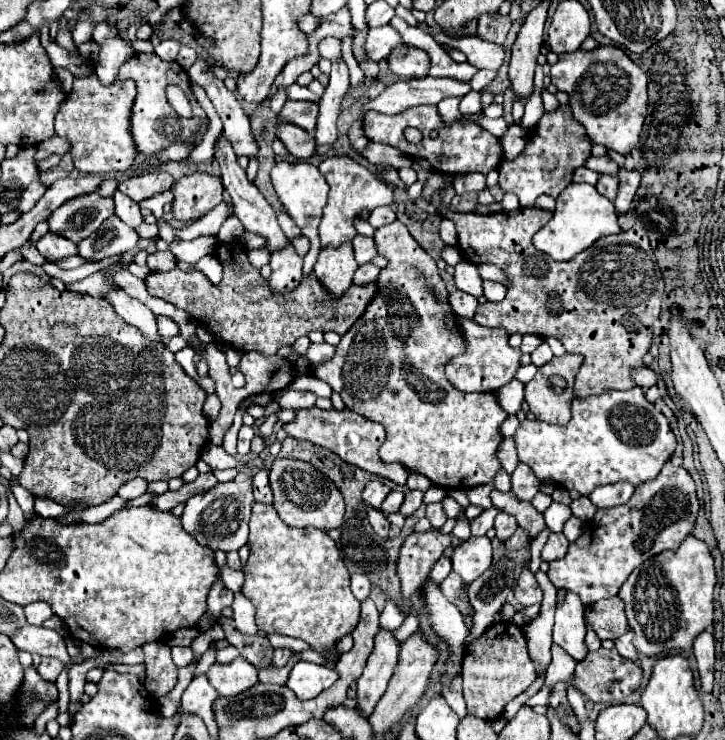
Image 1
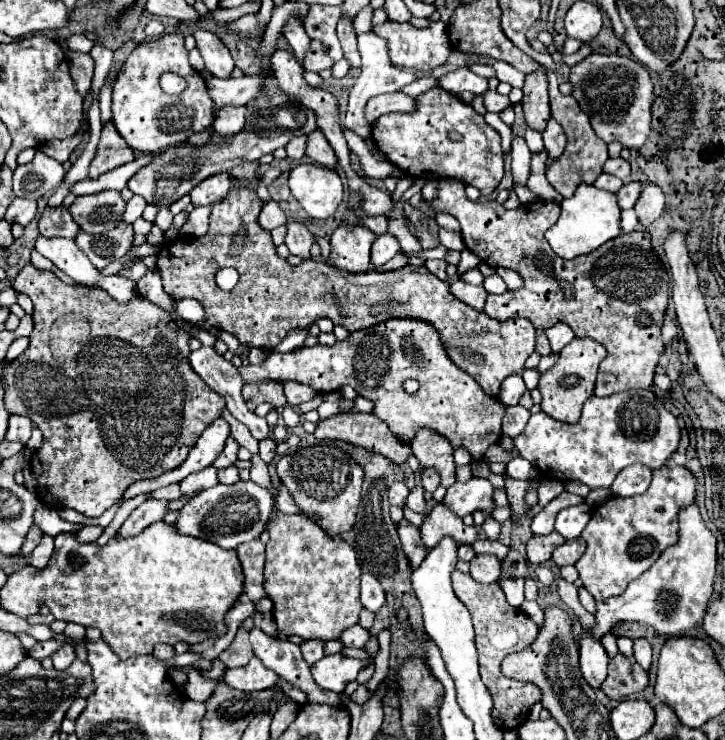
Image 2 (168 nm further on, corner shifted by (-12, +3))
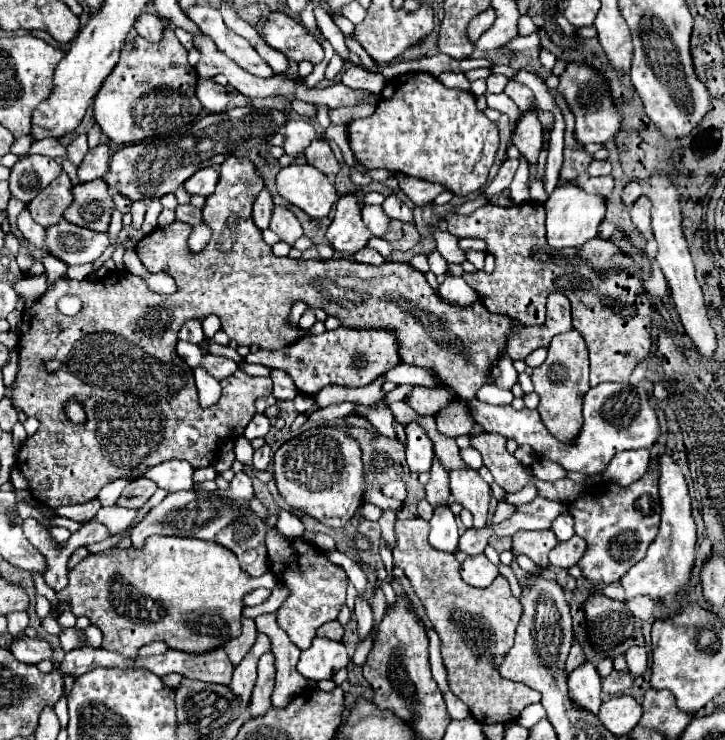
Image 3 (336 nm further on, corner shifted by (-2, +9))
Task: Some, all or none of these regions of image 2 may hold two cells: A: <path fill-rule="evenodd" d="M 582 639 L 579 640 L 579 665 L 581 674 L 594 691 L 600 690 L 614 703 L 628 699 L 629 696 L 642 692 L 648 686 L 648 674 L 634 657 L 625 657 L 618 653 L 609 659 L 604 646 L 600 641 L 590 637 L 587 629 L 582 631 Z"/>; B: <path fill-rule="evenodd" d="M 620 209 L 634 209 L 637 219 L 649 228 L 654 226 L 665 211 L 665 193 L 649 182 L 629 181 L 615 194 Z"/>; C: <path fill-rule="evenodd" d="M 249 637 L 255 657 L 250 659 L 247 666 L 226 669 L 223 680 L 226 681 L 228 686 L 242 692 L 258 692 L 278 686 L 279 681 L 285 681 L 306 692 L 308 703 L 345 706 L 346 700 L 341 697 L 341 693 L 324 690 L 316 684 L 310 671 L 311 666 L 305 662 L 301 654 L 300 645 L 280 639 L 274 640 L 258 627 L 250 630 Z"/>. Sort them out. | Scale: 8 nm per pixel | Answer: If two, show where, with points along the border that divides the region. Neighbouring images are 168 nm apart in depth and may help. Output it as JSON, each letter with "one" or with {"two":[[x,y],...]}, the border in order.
{"A":{"two":[[609,659],[606,666],[607,675],[603,680],[601,688]]},"B":{"two":[[643,182],[639,195],[633,208]]},"C":{"two":[[255,657],[270,668],[281,680]]}}

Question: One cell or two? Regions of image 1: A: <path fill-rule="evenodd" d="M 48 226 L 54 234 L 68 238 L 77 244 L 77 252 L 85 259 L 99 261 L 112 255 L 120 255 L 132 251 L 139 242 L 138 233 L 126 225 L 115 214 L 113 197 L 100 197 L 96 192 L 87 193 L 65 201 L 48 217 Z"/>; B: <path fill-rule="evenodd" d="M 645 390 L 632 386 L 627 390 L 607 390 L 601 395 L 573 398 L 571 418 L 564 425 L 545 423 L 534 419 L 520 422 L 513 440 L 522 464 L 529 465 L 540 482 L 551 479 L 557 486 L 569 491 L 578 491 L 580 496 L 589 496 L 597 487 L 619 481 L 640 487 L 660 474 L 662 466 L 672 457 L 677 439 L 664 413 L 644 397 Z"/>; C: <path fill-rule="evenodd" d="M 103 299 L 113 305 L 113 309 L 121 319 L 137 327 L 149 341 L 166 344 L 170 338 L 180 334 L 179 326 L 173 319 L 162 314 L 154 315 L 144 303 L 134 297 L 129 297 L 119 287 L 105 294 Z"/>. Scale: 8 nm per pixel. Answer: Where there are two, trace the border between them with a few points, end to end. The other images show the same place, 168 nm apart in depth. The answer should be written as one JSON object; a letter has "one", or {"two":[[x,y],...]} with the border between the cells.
{"A":{"two":[[114,214],[105,219],[94,232],[91,232],[76,243]]},"B":"one","C":{"two":[[156,315],[155,325],[157,332],[166,341]]}}

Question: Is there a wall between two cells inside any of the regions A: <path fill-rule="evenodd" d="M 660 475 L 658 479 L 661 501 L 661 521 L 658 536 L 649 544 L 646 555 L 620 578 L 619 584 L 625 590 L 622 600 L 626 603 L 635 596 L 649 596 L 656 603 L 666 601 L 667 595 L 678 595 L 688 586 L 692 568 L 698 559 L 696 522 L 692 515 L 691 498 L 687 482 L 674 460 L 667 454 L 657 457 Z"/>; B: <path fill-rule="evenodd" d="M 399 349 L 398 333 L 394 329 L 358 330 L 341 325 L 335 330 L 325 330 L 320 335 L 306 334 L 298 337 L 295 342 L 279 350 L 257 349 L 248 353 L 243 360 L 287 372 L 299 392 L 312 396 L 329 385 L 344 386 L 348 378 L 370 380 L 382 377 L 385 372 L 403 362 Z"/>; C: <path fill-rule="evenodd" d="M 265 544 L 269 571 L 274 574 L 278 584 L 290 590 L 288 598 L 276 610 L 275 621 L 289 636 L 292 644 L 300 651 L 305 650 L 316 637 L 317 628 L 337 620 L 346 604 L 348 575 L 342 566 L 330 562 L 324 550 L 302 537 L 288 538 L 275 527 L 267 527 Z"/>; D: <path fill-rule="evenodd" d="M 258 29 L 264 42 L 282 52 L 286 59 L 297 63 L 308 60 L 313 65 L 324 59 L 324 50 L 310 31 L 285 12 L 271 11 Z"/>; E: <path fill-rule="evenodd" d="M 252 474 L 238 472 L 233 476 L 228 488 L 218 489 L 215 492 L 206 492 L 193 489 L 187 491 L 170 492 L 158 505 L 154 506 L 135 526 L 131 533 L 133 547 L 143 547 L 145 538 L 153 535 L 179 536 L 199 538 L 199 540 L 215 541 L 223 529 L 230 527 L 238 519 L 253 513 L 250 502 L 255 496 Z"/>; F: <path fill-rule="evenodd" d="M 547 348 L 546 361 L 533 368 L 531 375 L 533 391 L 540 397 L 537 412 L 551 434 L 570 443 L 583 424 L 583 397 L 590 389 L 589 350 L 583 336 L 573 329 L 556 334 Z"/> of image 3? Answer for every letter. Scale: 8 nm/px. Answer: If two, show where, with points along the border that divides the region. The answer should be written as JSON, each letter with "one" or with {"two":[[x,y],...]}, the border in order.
{"A":"one","B":"one","C":"one","D":"one","E":"one","F":"one"}

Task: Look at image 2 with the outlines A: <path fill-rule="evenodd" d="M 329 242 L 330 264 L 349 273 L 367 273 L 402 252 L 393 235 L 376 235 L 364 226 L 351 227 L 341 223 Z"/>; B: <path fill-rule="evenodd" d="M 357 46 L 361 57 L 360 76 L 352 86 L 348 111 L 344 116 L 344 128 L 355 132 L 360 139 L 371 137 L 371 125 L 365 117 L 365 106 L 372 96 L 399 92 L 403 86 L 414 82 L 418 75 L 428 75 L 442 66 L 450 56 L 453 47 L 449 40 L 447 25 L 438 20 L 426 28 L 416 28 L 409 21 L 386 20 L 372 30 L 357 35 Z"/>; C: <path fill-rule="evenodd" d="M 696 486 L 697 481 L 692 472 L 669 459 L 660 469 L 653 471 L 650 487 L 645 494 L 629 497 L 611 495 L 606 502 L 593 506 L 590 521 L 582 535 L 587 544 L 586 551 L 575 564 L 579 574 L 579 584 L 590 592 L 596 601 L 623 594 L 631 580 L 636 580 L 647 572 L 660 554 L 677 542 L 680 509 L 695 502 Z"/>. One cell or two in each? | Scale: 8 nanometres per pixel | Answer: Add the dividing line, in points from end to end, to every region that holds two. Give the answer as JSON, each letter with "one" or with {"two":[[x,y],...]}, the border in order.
{"A":{"two":[[377,235],[370,246],[370,264],[372,267]]},"B":{"two":[[370,31],[385,40],[387,55],[393,64],[418,74]]},"C":"one"}

